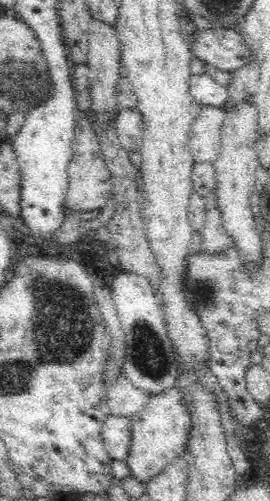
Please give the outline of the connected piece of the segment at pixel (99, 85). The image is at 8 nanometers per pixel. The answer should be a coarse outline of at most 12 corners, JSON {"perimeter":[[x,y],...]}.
{"perimeter":[[90,26],[92,107],[116,108],[123,73],[115,27]]}

